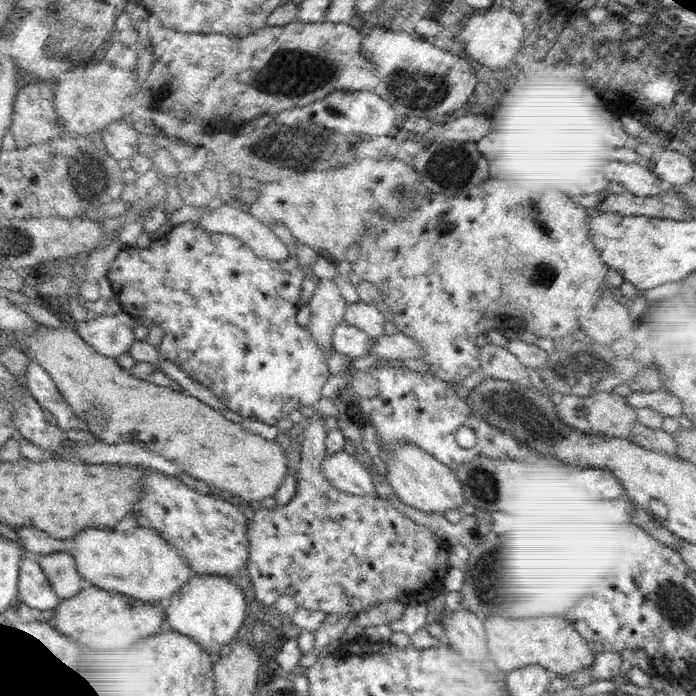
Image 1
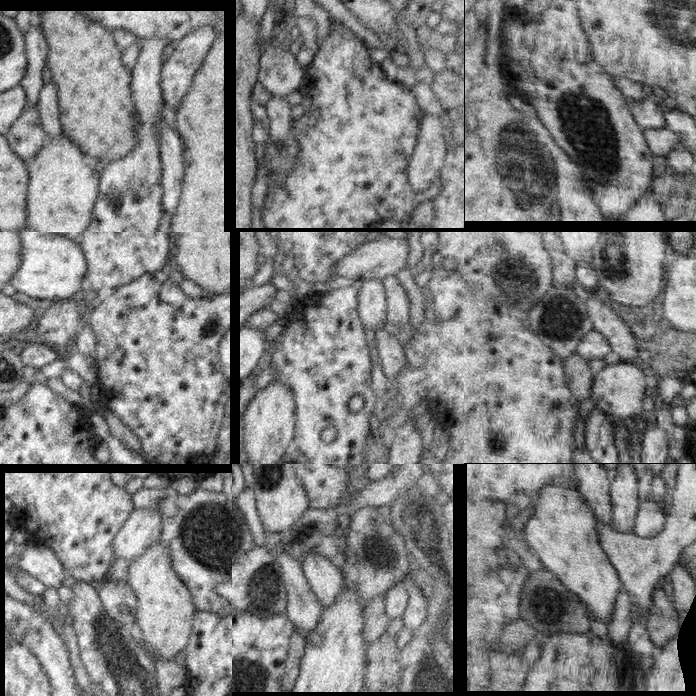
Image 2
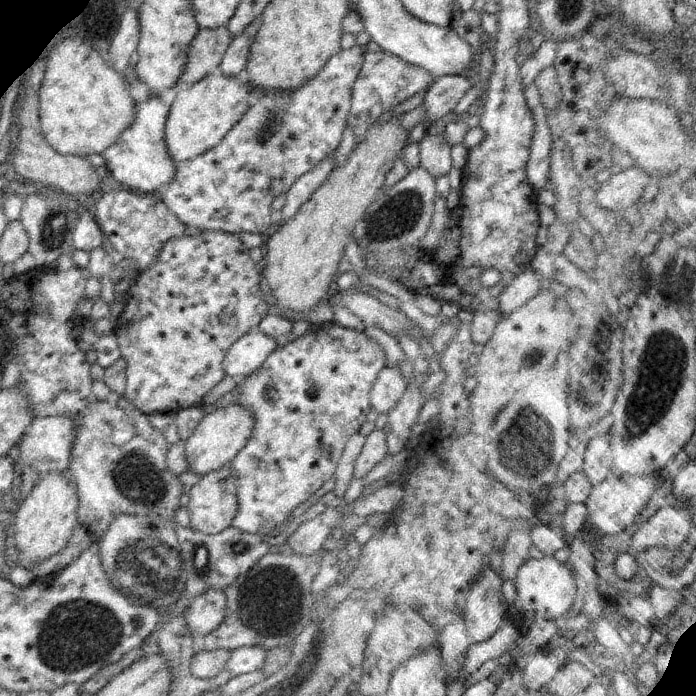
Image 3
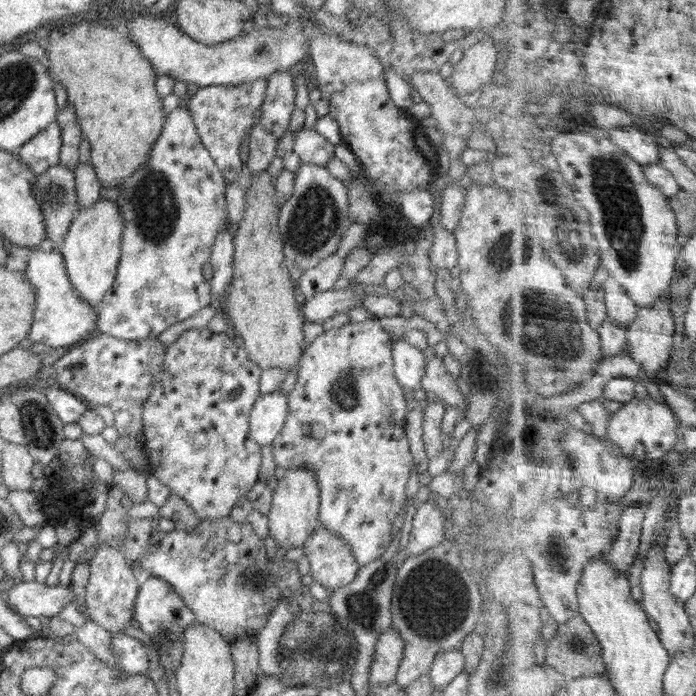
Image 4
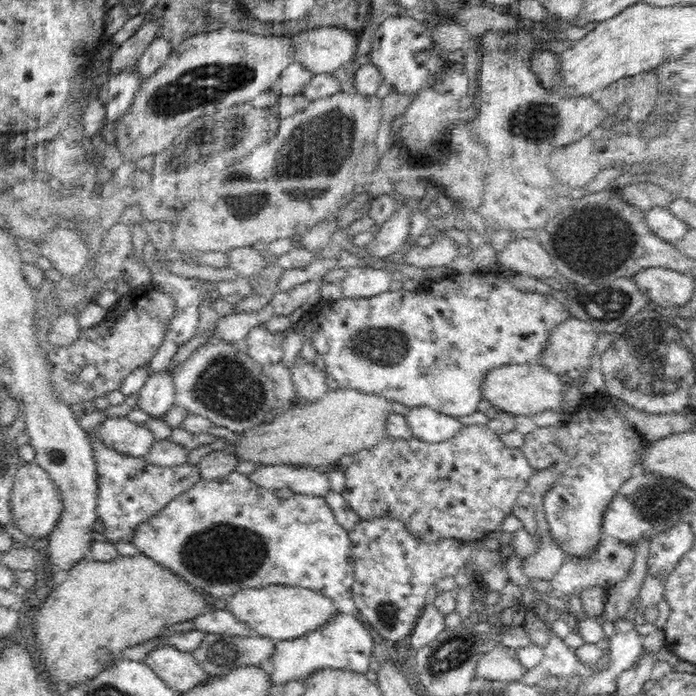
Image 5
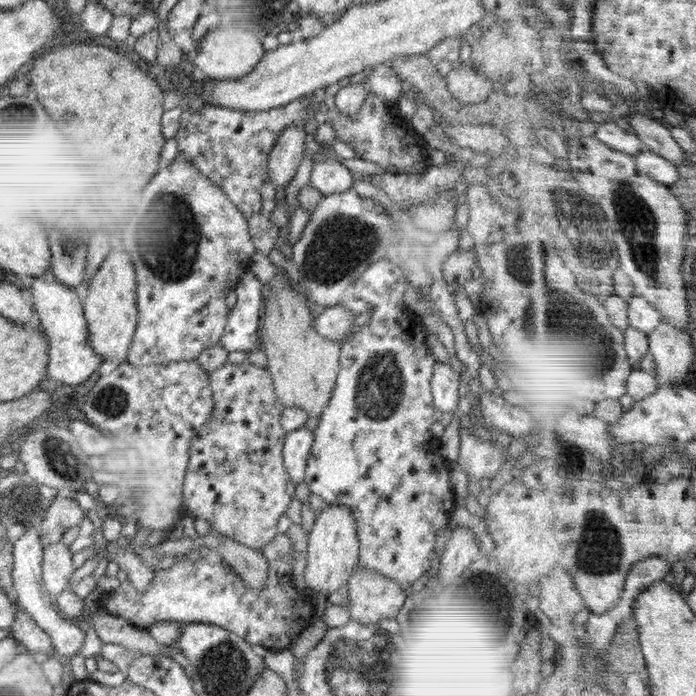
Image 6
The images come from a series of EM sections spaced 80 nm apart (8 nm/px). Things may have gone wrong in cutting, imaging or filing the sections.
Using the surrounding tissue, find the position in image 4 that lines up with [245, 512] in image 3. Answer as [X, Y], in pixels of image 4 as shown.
[360, 541]

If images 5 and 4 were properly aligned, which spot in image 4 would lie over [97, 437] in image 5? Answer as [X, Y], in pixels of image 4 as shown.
[281, 90]

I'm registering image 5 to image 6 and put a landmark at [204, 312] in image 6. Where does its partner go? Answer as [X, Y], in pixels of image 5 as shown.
[297, 518]

